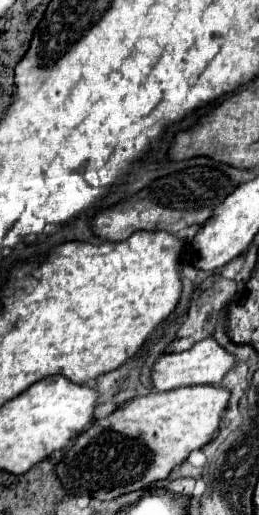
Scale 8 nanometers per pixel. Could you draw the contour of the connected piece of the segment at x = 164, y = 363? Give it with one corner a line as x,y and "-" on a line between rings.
213,336
205,338
203,342
197,342
195,346
191,346
185,352
173,352
173,354
163,354
155,366
153,366
153,386
161,392
165,390
173,390
179,386
195,386
195,384
219,384
225,374
229,370
233,370
237,366
237,358
235,354
227,352

